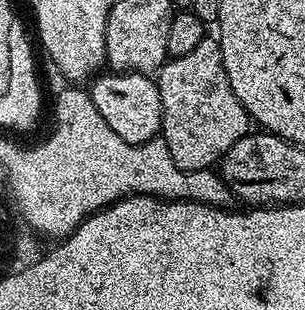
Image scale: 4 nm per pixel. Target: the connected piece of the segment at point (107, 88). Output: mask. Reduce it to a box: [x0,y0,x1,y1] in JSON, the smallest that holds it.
[88,72,162,144]

